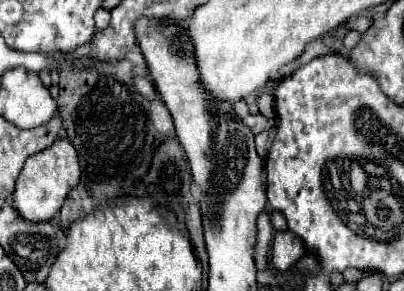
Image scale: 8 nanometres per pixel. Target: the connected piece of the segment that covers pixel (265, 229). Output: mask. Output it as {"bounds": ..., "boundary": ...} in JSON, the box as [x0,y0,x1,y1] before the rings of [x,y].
{"bounds":[255,211,275,269],"boundary":[[[261,211],[259,217],[257,217],[257,245],[255,245],[255,265],[257,265],[257,269],[265,269],[265,265],[267,265],[267,253],[269,253],[273,235],[275,235],[275,229],[271,225],[269,213]]]}

